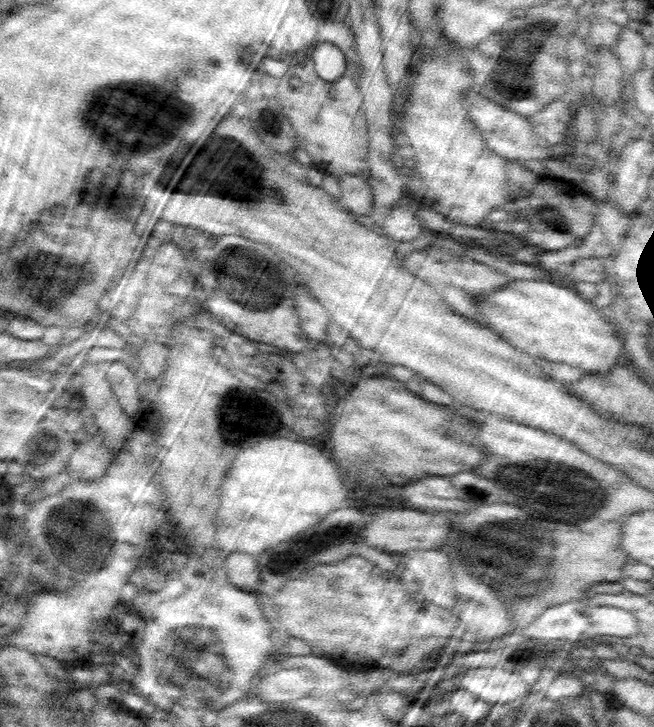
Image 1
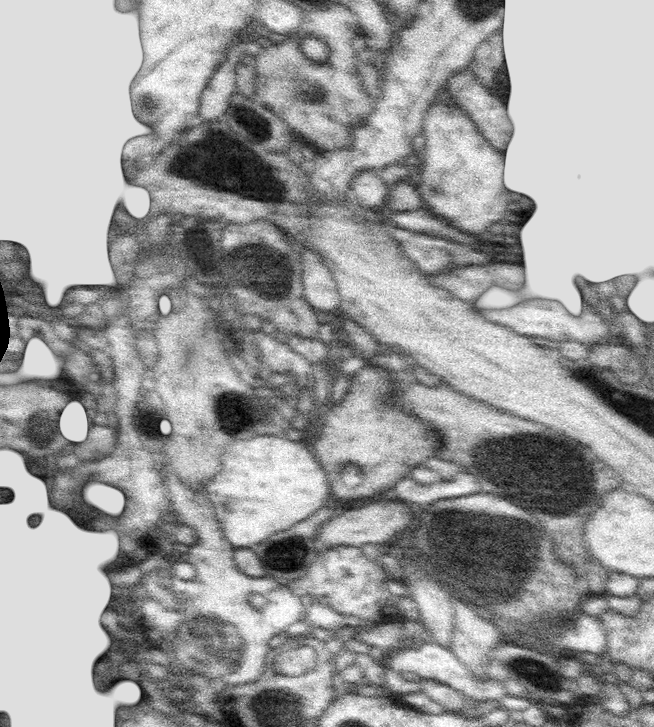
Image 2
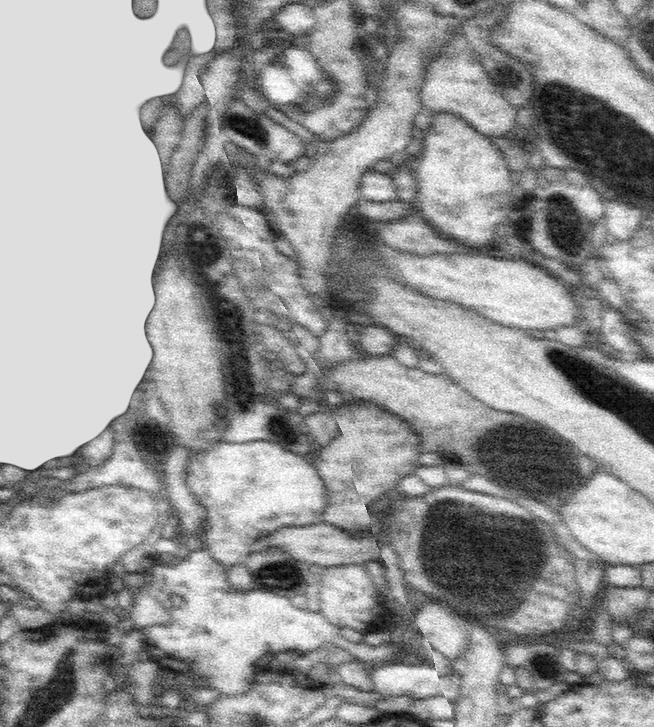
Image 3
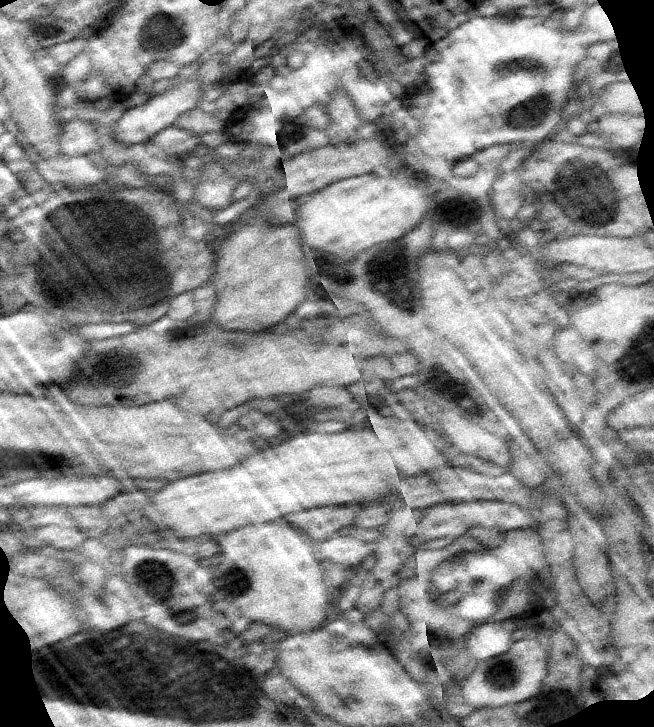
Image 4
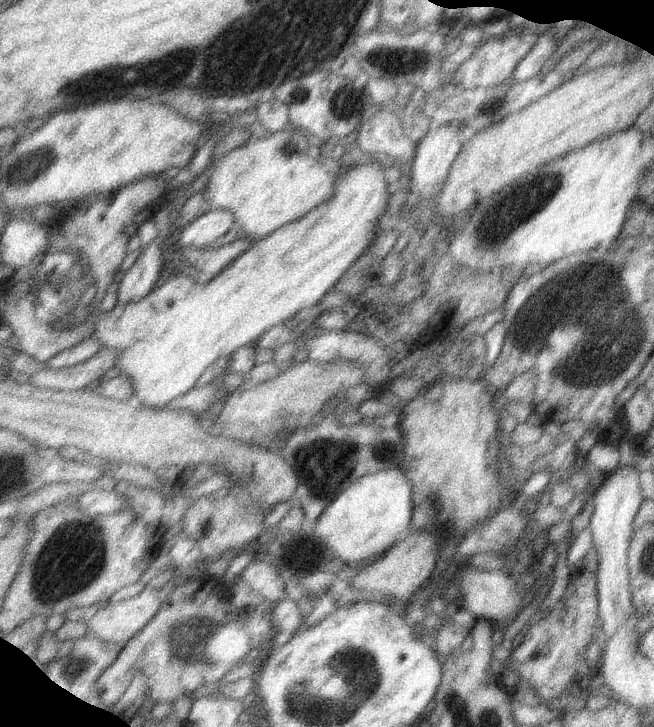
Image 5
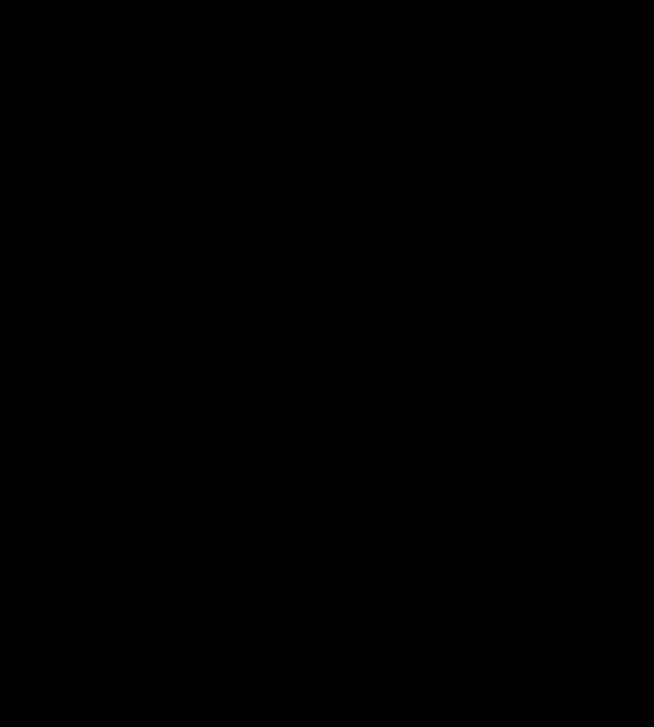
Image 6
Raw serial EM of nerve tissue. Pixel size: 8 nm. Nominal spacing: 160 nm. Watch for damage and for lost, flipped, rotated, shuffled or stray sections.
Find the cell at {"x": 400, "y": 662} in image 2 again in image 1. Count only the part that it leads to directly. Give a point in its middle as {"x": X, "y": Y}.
{"x": 497, "y": 686}

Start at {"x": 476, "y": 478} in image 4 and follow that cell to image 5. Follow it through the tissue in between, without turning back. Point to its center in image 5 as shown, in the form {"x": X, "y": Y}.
{"x": 74, "y": 377}

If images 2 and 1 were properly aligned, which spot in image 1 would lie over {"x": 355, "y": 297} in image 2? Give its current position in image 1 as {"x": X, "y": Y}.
{"x": 350, "y": 313}

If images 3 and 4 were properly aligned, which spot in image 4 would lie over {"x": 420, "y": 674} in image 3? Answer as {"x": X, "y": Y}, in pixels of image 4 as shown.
{"x": 119, "y": 143}

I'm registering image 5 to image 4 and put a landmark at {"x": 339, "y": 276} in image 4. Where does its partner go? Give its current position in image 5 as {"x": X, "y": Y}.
{"x": 356, "y": 441}

